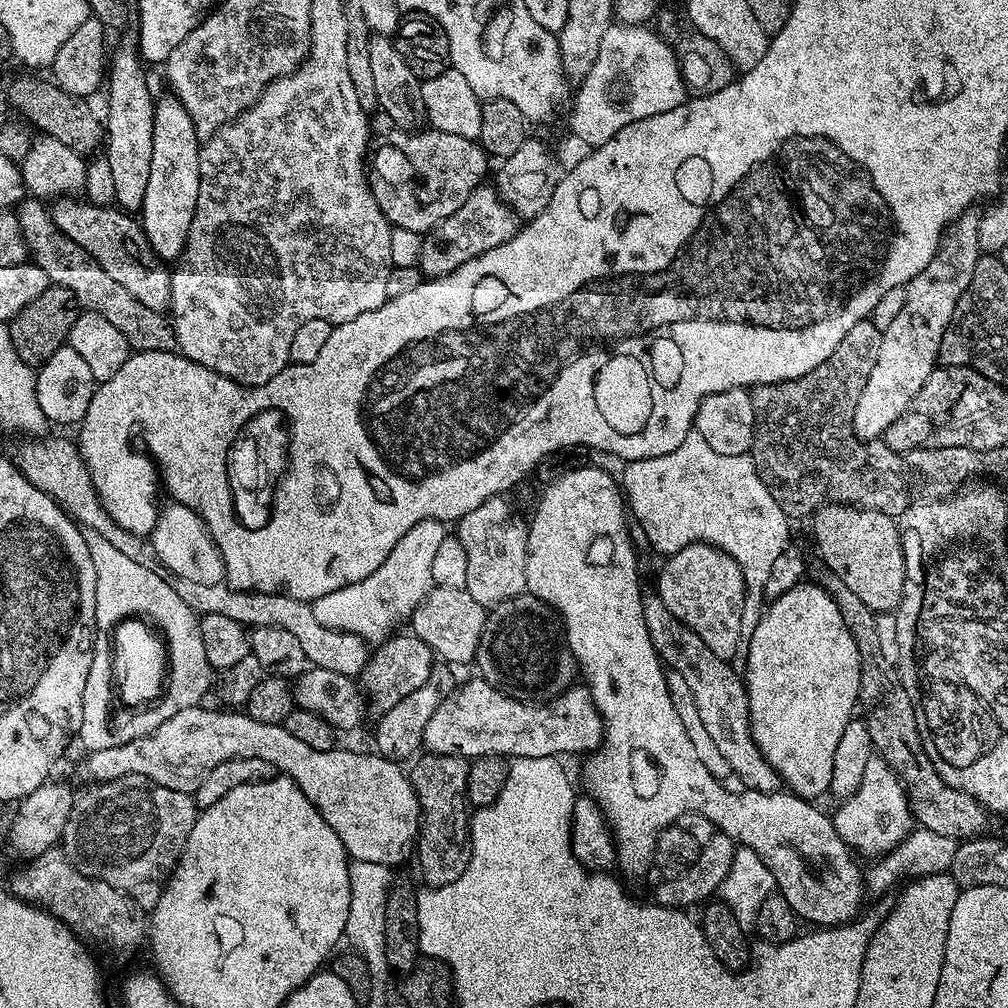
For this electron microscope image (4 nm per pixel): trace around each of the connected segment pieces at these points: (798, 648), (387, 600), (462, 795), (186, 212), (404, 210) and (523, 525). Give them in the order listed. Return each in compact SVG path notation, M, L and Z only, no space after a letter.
M813 582L795 584L793 588L786 590L786 594L782 594L782 598L771 601L763 609L760 620L756 623L752 636L747 637L746 643L748 645L748 662L743 665L742 679L744 687L748 689L748 709L750 710L750 726L752 727L754 742L758 746L758 750L762 750L766 762L770 762L770 766L778 773L781 781L786 785L787 791L809 802L819 801L819 796L831 789L834 772L834 750L842 739L842 730L846 730L846 726L854 719L852 709L856 710L858 706L856 699L860 695L858 646L854 646L854 638L850 638L850 630L846 630L846 622L842 622L842 614L838 614L838 606L834 602L834 598L830 598L830 594L826 594L824 588Z
M423 520L418 526L406 530L398 540L398 546L390 550L390 558L386 558L370 578L362 578L362 582L354 582L342 590L334 590L334 594L322 594L322 598L311 601L314 618L318 618L322 626L330 626L330 630L361 636L365 642L387 640L432 591L434 553L438 546L442 546L446 535L444 528L445 521Z
M428 752L414 763L416 764L410 770L409 780L415 788L421 809L416 858L420 860L422 878L427 883L425 885L435 890L456 882L466 872L472 856L471 813L468 802L469 761L462 756L434 755Z
M165 94L155 101L154 155L150 157L150 179L146 186L146 198L142 209L147 247L161 261L179 261L190 234L190 222L194 222L194 210L198 206L200 185L200 150L202 141L190 122L186 106L177 96Z
M391 130L380 141L375 141L370 156L370 183L382 214L386 214L393 228L427 234L437 228L454 210L458 210L474 194L474 190L485 183L490 157L479 143L470 138L461 138L459 134L446 134L429 131L428 141L424 144L424 132L420 130Z
M495 496L482 506L474 506L455 525L454 535L466 550L466 588L474 602L495 606L515 596L525 595L528 524L512 509L504 496Z

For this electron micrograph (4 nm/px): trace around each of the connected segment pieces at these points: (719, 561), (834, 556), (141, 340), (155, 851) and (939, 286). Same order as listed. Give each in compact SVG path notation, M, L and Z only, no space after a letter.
M691 544L667 557L663 563L655 591L670 614L694 630L718 658L731 661L736 654L746 599L744 575L736 559L713 544Z
M825 502L817 512L812 513L810 523L812 523L812 536L816 539L815 555L818 559L846 586L850 586L850 591L858 594L858 598L862 598L862 602L866 602L866 606L870 606L872 612L877 614L895 613L902 602L904 579L906 578L904 551L900 545L899 523L893 517L869 508L835 502Z
M25 198L15 209L31 263L46 270L49 281L55 287L70 290L83 311L102 314L102 318L106 318L106 322L113 324L122 334L122 338L126 338L132 352L173 351L176 348L176 335L171 319L150 310L150 306L142 306L142 302L138 302L134 294L130 294L130 290L118 286L118 282L114 282L114 278L110 278L110 274L106 274L106 270L102 270L102 266L98 266L98 262L94 262L94 258L90 258L90 254L86 254L86 250L82 250L78 242L62 234L51 211L40 204L43 203L39 199Z
M123 776L120 780L106 780L103 782L93 783L92 788L88 788L84 793L77 795L72 801L72 813L64 826L64 836L66 840L72 843L70 847L70 859L76 865L76 869L82 874L86 874L95 880L106 882L106 886L114 886L114 890L122 890L130 898L134 898L134 902L138 902L141 908L151 910L155 908L158 898L162 898L164 886L168 883L168 878L176 868L178 858L182 854L182 850L186 846L186 838L190 838L190 830L194 830L194 822L198 815L198 809L195 799L189 793L179 792L178 790L170 790L166 786L156 784L153 780L147 780L141 776Z
M969 210L953 220L926 270L909 280L904 288L902 310L898 310L898 318L883 329L878 362L874 370L870 370L870 378L866 378L866 386L862 386L858 406L854 406L852 429L858 439L865 442L881 439L938 366L942 338L962 294L966 294L966 286L970 286L970 278L974 278L974 266L978 266L982 254L978 242L980 217L979 211Z

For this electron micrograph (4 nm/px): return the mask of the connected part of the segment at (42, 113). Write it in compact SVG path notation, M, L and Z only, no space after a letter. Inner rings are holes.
M28 74L32 76L20 76L16 81L13 82L9 88L6 88L7 101L9 105L13 109L16 108L21 112L23 119L27 121L29 125L37 133L43 134L45 136L49 136L50 138L54 138L58 142L62 142L66 146L70 146L75 150L75 152L81 154L91 153L93 150L91 148L101 147L102 141L106 136L106 128L102 123L101 117L100 120L98 117L92 113L92 108L87 99L75 96L74 94L66 94L62 89L57 86L51 79L45 78L45 80L39 80L39 75L36 74Z

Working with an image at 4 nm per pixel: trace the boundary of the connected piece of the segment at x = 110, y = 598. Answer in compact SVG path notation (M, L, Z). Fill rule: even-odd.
M85 528L83 534L86 540L86 550L90 550L90 558L94 562L96 603L103 606L102 614L105 624L114 626L110 617L120 621L133 615L132 596L156 596L156 602L150 608L151 615L155 617L162 610L172 610L172 616L176 616L176 628L180 632L180 636L176 636L176 642L174 642L174 646L180 646L180 648L174 648L174 652L176 652L174 662L170 662L172 692L168 692L168 700L164 700L164 708L156 708L156 712L148 712L148 716L140 716L140 720L136 720L136 724L130 724L125 729L104 728L105 704L108 700L108 669L104 656L106 646L103 645L101 638L96 638L93 671L90 679L86 682L86 690L82 694L82 720L78 724L78 740L85 744L88 752L97 752L106 750L110 746L125 744L134 738L142 738L146 734L150 734L150 730L162 726L162 722L166 722L166 718L174 718L174 714L178 714L178 710L197 707L203 701L200 699L213 687L214 670L206 662L206 650L203 649L199 619L188 603L181 598L179 589L165 579L159 571L151 572L146 565L139 564L136 556L122 554L122 550L118 550L110 542L106 542L106 538L102 538L102 534L98 534L98 530Z

